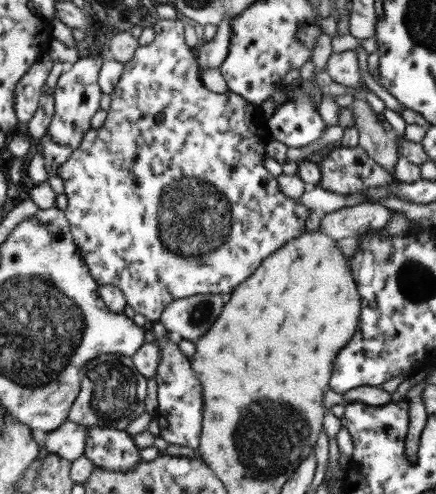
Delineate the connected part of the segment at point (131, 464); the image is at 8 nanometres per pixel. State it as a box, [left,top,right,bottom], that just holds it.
[84,427,143,473]

